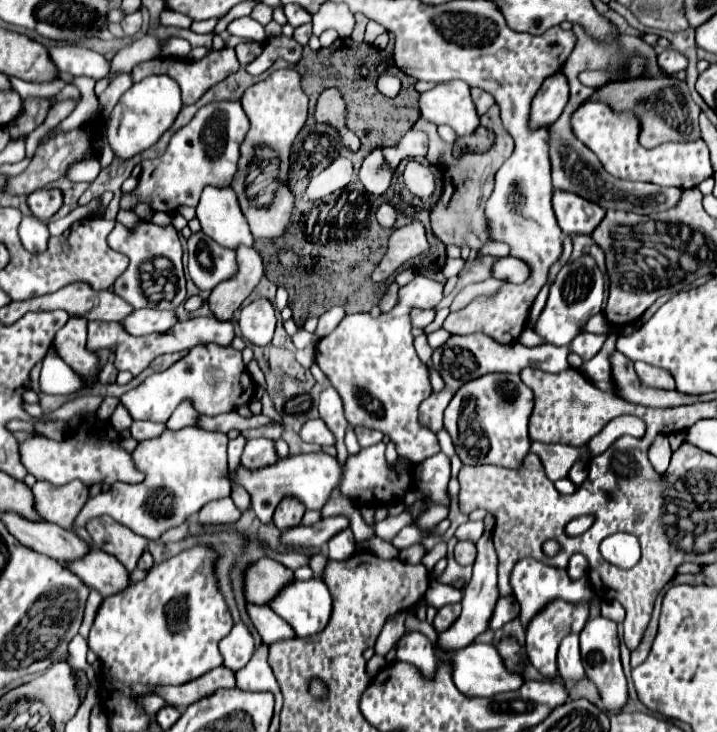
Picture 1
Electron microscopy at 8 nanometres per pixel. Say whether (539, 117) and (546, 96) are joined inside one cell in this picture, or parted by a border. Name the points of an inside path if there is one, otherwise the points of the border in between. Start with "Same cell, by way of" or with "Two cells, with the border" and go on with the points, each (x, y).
Same cell, by way of (541, 107)

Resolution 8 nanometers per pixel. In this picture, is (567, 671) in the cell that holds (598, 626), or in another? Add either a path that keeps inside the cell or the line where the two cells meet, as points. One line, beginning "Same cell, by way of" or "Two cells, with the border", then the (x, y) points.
Two cells, with the border (580, 634), (580, 654), (584, 665), (584, 670), (586, 673), (585, 679)

